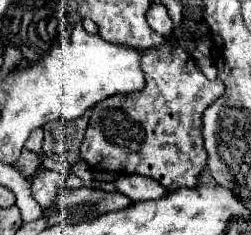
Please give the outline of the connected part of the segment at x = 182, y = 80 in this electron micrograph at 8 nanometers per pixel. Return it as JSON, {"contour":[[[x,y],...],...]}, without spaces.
{"contour":[[[163,44],[141,52],[147,84],[141,92],[117,94],[93,108],[81,158],[95,172],[139,174],[157,180],[165,190],[193,188],[207,164],[203,148],[203,112],[223,96],[221,80],[207,80],[195,60],[177,44]]]}

